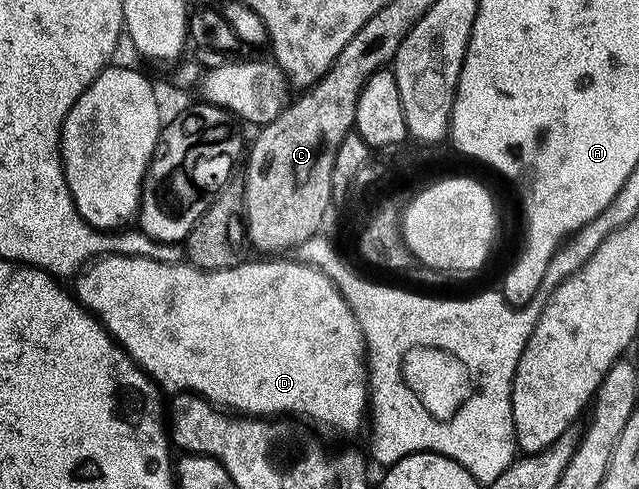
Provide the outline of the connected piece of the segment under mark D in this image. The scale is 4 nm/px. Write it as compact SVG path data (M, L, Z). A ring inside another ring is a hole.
M123 254L103 256L87 265L77 275L78 283L72 293L114 338L119 346L130 353L130 359L158 385L158 389L173 396L183 392L198 394L219 408L237 412L242 416L294 416L307 414L314 422L327 422L342 434L354 434L368 418L370 388L368 385L368 362L366 341L352 308L344 300L332 279L323 270L309 266L306 262L291 260L262 260L266 262L242 261L239 266L223 270L200 270L185 261L161 262L147 258L129 258Z

